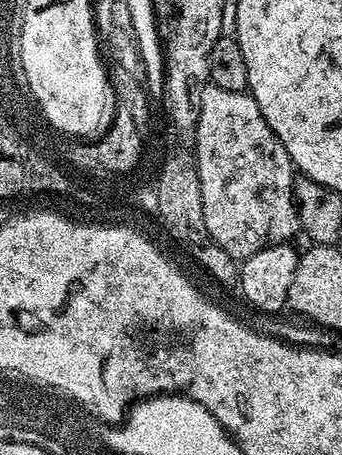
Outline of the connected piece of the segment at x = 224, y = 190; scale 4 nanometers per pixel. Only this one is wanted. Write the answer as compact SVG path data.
M213 85L205 87L201 94L199 121L192 131L192 140L194 142L194 154L197 156L200 197L203 199L204 225L207 227L207 233L210 234L211 241L218 245L220 249L224 249L225 253L230 254L237 261L245 261L248 257L252 257L252 253L277 243L290 243L293 240L293 235L297 236L299 234L298 210L294 204L294 180L296 178L294 162L290 159L288 149L284 149L282 142L278 140L276 133L268 125L268 121L264 121L264 113L260 113L260 105L256 105L256 101L249 93L246 91L229 91Z

